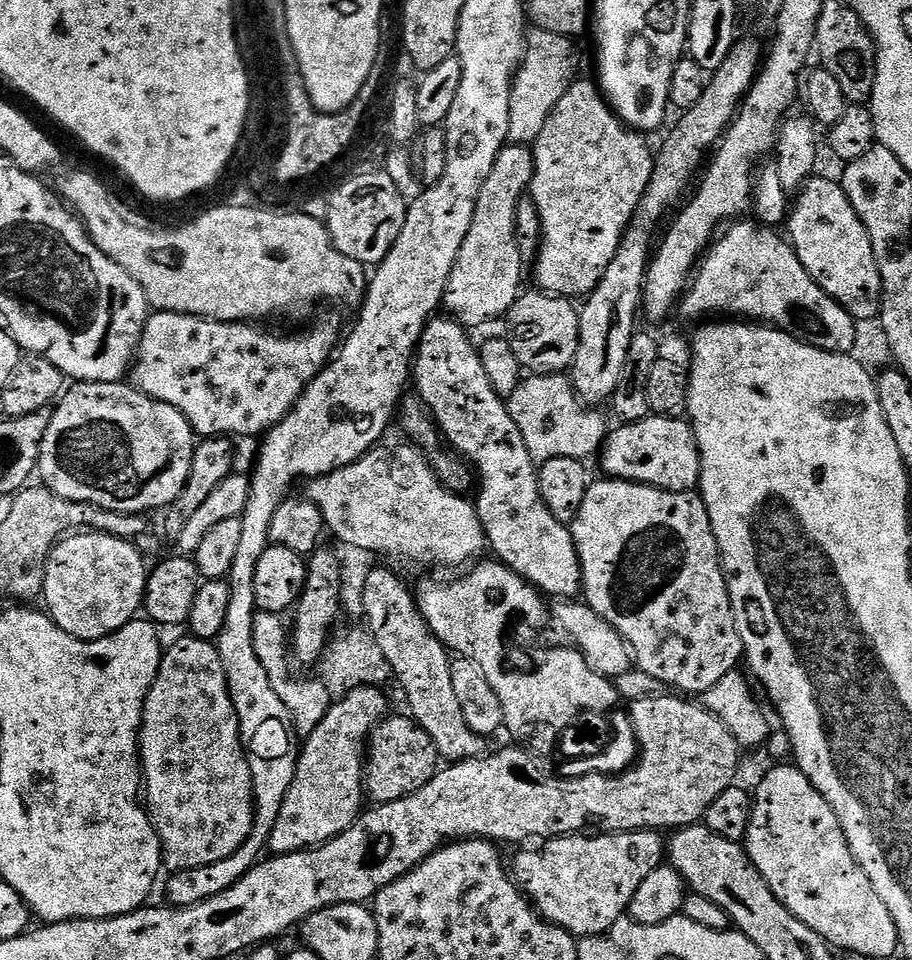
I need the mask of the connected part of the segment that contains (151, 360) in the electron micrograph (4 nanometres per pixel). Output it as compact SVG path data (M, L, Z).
M156 310L140 333L140 343L130 365L130 380L151 400L174 406L190 422L197 437L259 437L295 406L304 387L328 364L341 340L340 320L332 312L322 313L305 332L283 336L280 332L267 332L264 326L252 322L224 324L221 320L205 320L203 316Z

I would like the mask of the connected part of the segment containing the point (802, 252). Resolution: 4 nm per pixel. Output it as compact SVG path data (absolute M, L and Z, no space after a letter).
M820 174L811 175L790 204L786 219L787 239L790 241L796 256L802 262L806 274L810 274L813 282L830 298L834 298L857 322L863 320L875 321L880 314L880 275L878 262L874 262L874 246L870 246L870 234L866 226L862 226L862 218L850 206L850 198L844 192L843 186L835 179L827 180Z

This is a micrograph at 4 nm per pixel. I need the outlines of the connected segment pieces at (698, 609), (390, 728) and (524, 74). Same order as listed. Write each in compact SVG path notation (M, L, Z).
M593 479L589 483L588 489L582 498L582 504L578 506L578 512L570 525L572 542L576 547L576 554L580 559L580 579L582 581L583 599L606 622L610 622L610 626L614 626L614 630L618 630L620 637L628 643L628 651L631 652L637 669L645 671L646 674L650 674L650 677L656 678L663 686L667 686L677 693L706 693L707 690L716 685L726 674L737 671L744 654L744 647L738 638L736 627L732 621L728 583L724 578L724 568L720 564L718 542L714 538L714 532L710 526L710 516L704 505L704 500L695 491L664 492L661 488L651 488L649 484L634 484L631 480L603 479Z
M392 714L381 720L366 740L364 791L373 805L389 804L418 791L438 771L438 753L430 734L418 727L415 720L404 716Z
M532 30L527 33L524 45L524 57L520 61L512 78L512 90L509 94L510 118L508 122L508 140L512 141L514 132L528 134L528 142L535 141L542 130L546 118L558 106L558 98L566 94L572 85L572 44L566 36L553 32Z

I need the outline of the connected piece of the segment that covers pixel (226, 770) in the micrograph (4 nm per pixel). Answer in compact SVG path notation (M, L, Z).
M184 634L181 640L176 640L172 645L163 649L160 657L160 669L148 688L148 696L144 700L144 706L140 713L140 726L138 729L138 764L142 769L142 800L146 805L148 820L156 836L160 840L160 858L163 867L169 873L182 870L194 870L198 866L210 866L214 862L222 862L222 858L230 858L238 846L246 842L246 838L252 829L252 779L250 770L246 766L244 751L240 745L240 727L238 726L238 714L232 705L232 699L228 693L228 683L222 670L222 664L218 658L216 645L211 640L199 640L191 634Z

